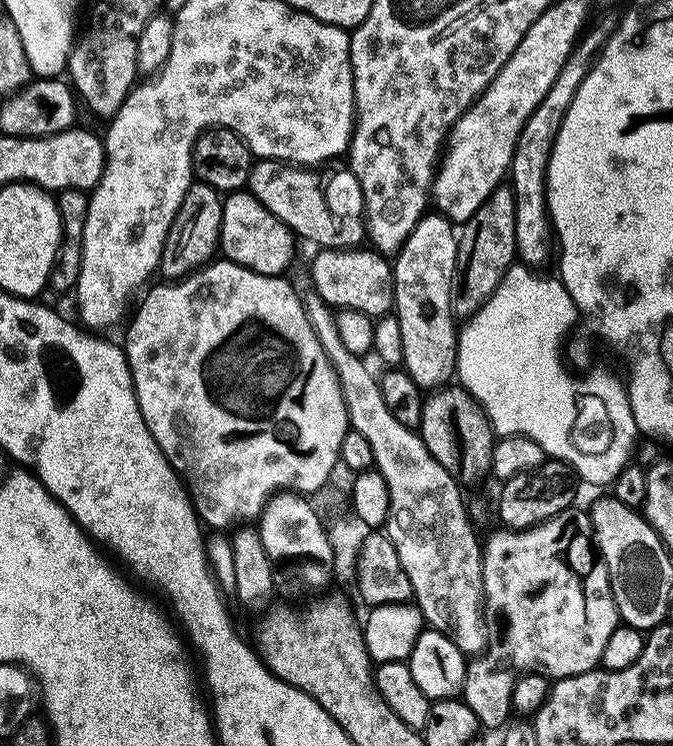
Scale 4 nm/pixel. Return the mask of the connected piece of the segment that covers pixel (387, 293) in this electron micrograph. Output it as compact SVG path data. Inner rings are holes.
M320 250L315 254L316 261L312 264L312 282L316 286L314 288L315 293L320 295L326 303L328 303L329 308L333 310L343 310L346 312L361 312L362 314L366 314L367 316L371 316L373 318L383 318L389 313L393 311L394 305L396 303L396 282L394 279L394 268L391 263L381 253L375 250L367 250L368 252L364 252L365 250Z

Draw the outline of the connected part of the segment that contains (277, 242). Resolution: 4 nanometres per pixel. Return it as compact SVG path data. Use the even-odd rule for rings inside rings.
M233 192L225 199L220 235L223 259L263 276L283 277L296 256L296 244L297 237L282 221L274 218L274 214L270 214L270 210L266 210L266 206L262 206L251 192Z

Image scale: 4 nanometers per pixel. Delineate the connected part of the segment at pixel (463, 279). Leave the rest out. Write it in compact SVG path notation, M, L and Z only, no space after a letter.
M501 186L474 214L474 218L463 225L459 239L459 266L456 268L455 286L452 288L452 308L460 320L469 320L484 308L496 293L518 258L517 250L517 206L511 187Z

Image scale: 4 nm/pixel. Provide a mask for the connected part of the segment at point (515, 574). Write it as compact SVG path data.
M569 510L563 512L561 516L555 516L554 519L546 521L545 524L538 524L534 528L499 530L500 532L494 533L483 545L484 607L486 609L486 623L490 643L487 652L485 652L483 656L475 657L475 659L469 663L468 677L466 678L466 686L464 687L462 699L465 704L470 706L470 710L474 710L474 714L479 718L481 725L483 725L485 729L500 727L500 729L503 729L505 725L509 723L507 720L510 719L511 716L514 716L512 699L514 698L514 690L516 689L516 683L518 681L517 674L546 676L549 681L555 682L565 680L566 678L574 678L578 674L595 672L602 665L602 654L606 654L606 646L610 643L610 637L614 635L614 630L621 627L620 611L614 602L610 574L608 573L608 568L604 565L604 561L600 559L600 553L596 547L596 541L593 536L591 515L588 515L585 511L584 513L576 511L577 510Z

